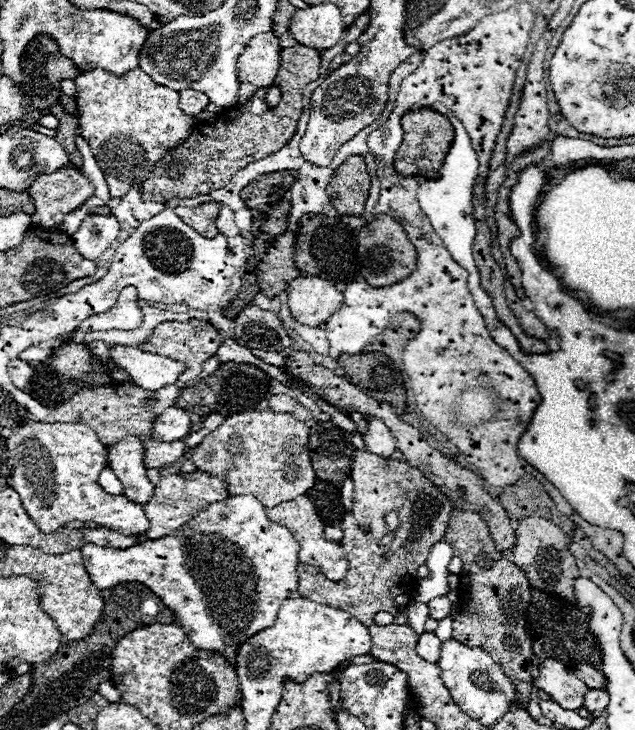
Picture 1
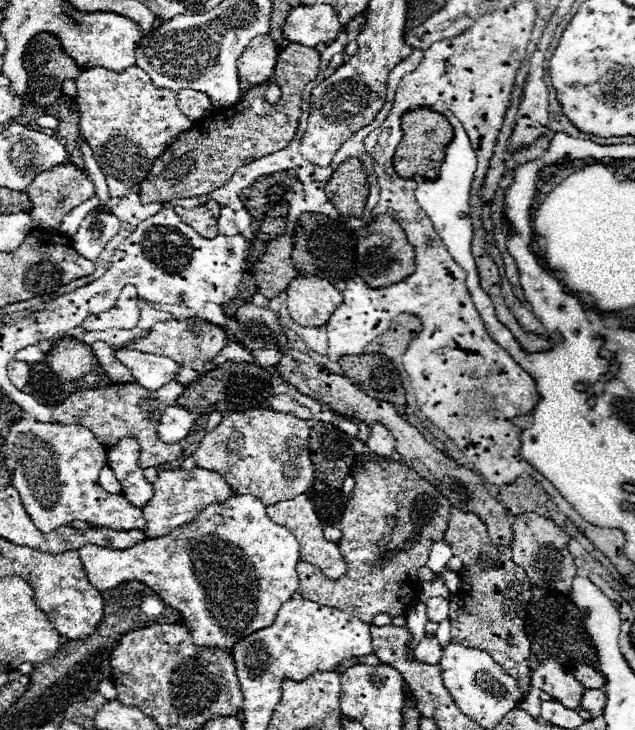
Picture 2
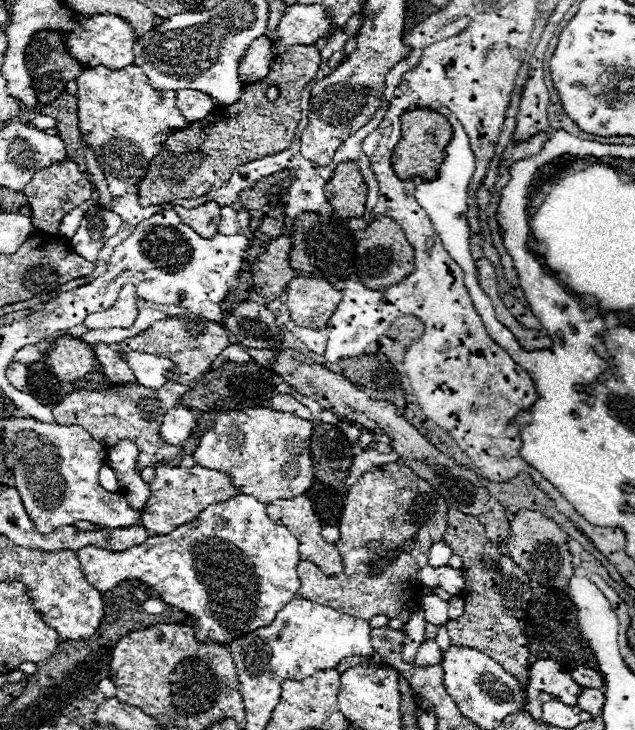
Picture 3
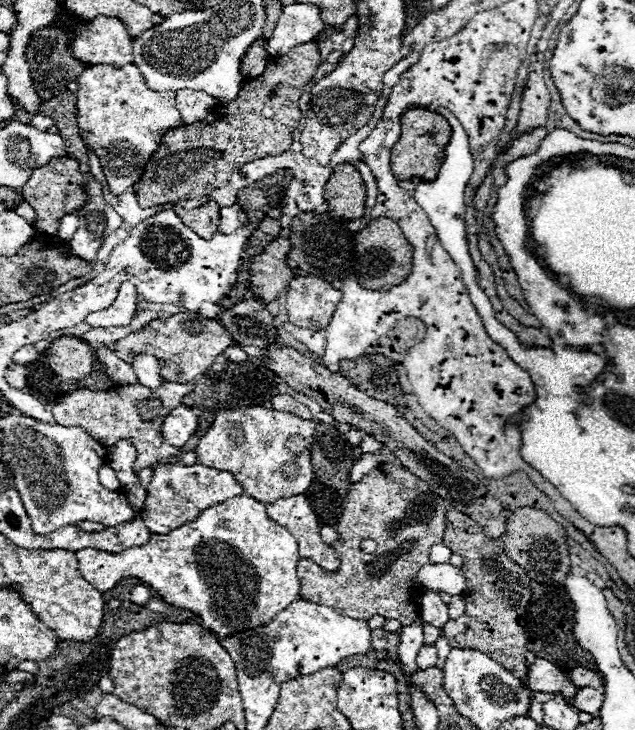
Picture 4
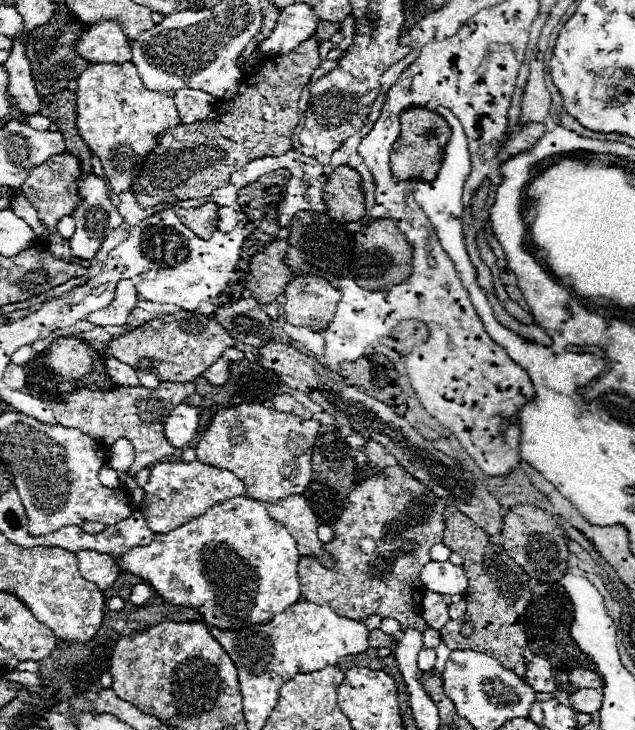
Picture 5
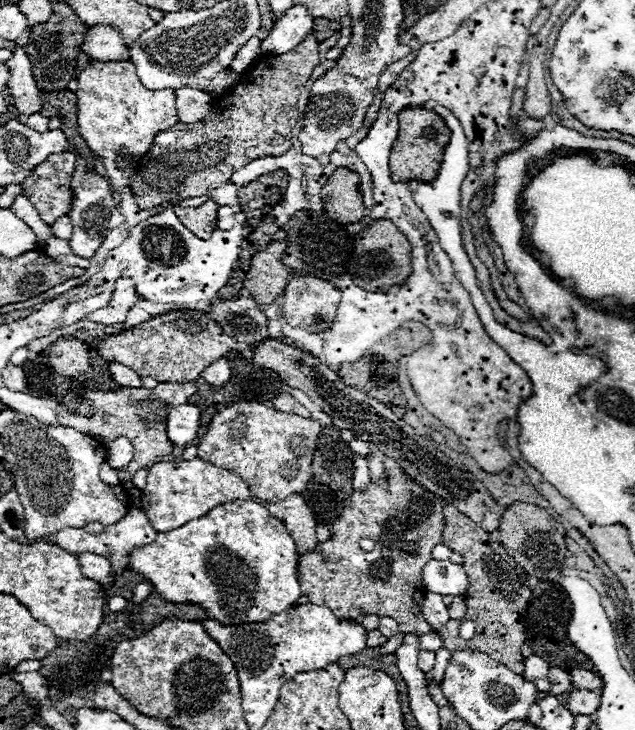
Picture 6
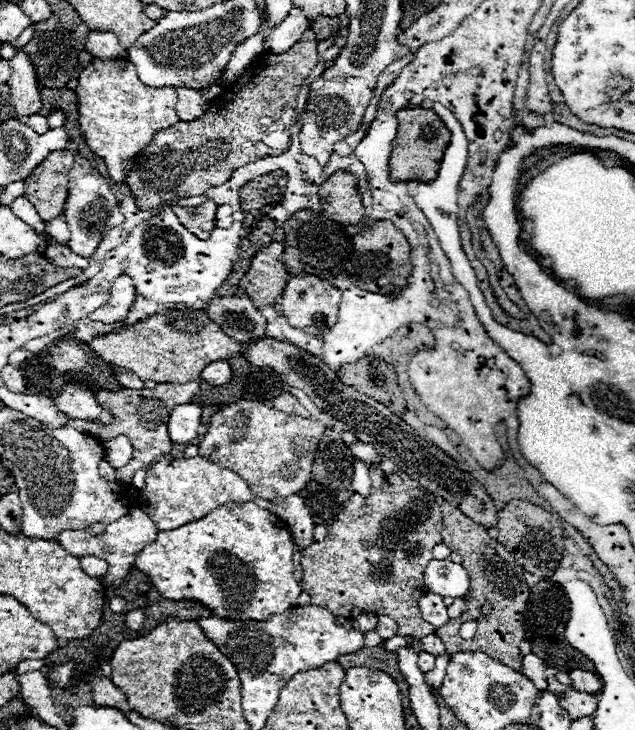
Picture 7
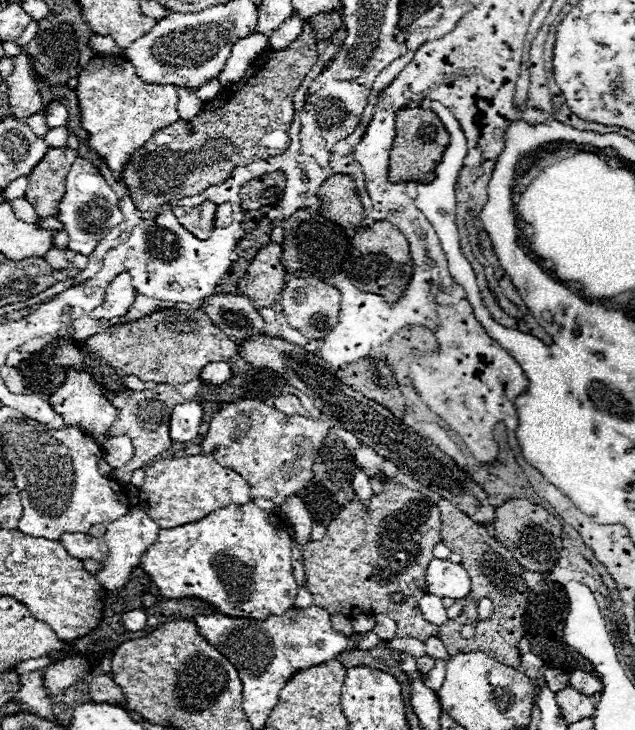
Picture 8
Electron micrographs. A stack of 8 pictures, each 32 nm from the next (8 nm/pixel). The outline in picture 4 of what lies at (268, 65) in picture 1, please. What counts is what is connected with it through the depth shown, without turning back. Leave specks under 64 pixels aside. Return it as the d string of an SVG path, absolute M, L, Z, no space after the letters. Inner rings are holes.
M256 40L252 44L250 52L244 56L244 66L240 66L244 78L256 78L256 76L262 74L264 66L266 66L266 62L270 58L270 54L262 48L262 44L264 44L264 40Z

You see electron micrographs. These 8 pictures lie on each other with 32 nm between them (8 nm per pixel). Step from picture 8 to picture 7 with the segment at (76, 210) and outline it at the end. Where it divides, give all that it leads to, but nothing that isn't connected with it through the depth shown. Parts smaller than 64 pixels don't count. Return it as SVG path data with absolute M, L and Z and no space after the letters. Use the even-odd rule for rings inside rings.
M76 156L76 162L70 170L70 176L68 176L68 198L66 198L66 210L62 212L62 218L66 220L68 228L70 228L70 250L84 256L84 258L90 258L94 254L94 250L98 248L100 244L100 238L104 238L104 234L118 226L120 222L124 222L124 216L118 208L118 200L116 200L116 194L114 190L110 188L110 184L106 182L106 178L90 166L90 162L82 156Z

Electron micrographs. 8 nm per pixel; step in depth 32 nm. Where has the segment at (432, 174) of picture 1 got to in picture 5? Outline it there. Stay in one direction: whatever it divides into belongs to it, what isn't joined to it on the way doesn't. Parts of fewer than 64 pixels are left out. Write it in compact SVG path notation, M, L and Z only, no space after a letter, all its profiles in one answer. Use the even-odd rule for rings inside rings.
M410 108L400 114L400 136L390 154L390 170L394 180L434 180L444 158L444 146L450 140L450 126L442 116L426 108Z

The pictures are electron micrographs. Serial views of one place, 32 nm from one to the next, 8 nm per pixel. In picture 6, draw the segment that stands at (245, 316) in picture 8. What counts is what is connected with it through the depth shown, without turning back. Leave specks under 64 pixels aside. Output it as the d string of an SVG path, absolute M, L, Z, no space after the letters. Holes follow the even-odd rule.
M226 298L216 300L208 312L208 316L218 322L224 332L238 342L256 344L268 336L268 318L260 310L260 306L248 298Z

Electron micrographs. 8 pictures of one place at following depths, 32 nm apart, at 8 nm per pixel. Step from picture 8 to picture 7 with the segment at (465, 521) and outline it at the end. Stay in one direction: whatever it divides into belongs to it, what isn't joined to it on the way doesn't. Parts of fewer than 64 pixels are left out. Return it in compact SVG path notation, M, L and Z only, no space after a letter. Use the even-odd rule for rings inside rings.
M446 500L440 502L442 508L442 544L446 544L452 552L462 556L462 566L468 570L470 576L470 592L464 598L466 612L460 618L448 620L444 626L438 628L438 636L446 646L446 652L452 656L456 652L484 652L494 660L510 666L512 670L522 670L522 654L520 642L524 640L524 610L530 596L530 588L524 580L524 568L512 558L512 554L496 540L490 538L488 530L472 522L466 514L458 508L448 504ZM488 600L492 604L492 612L488 616L480 616L482 602ZM462 622L478 622L476 636L472 640L462 640L458 630Z

